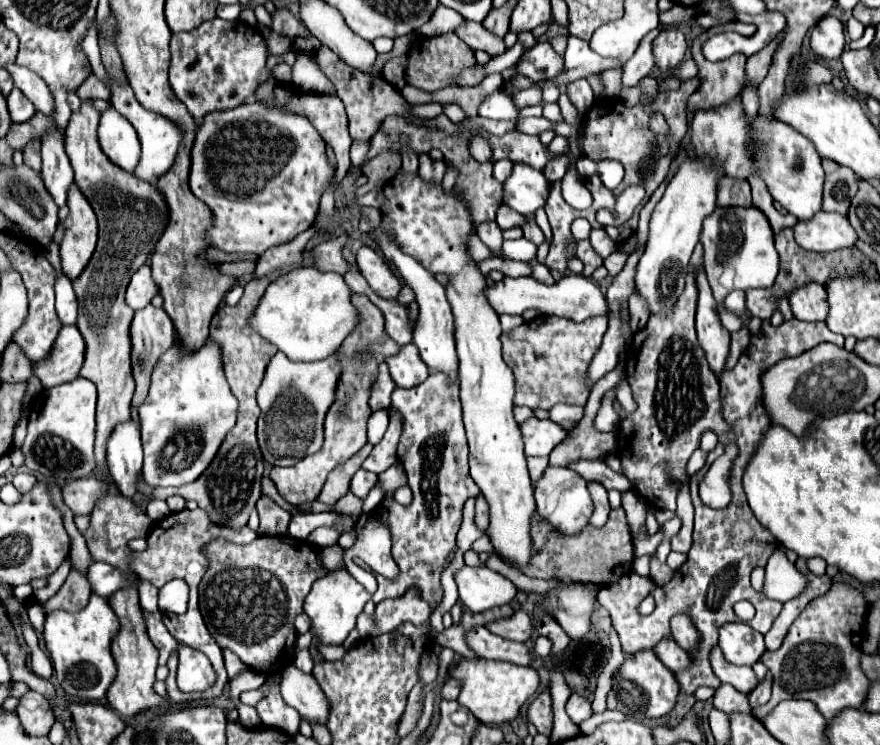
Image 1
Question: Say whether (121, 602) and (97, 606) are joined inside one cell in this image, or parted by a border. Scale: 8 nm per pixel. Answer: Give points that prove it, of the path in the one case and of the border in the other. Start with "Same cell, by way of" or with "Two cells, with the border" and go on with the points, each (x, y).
Two cells, with the border (110, 685), (117, 675), (111, 642), (116, 633), (118, 633), (119, 621), (107, 598)

